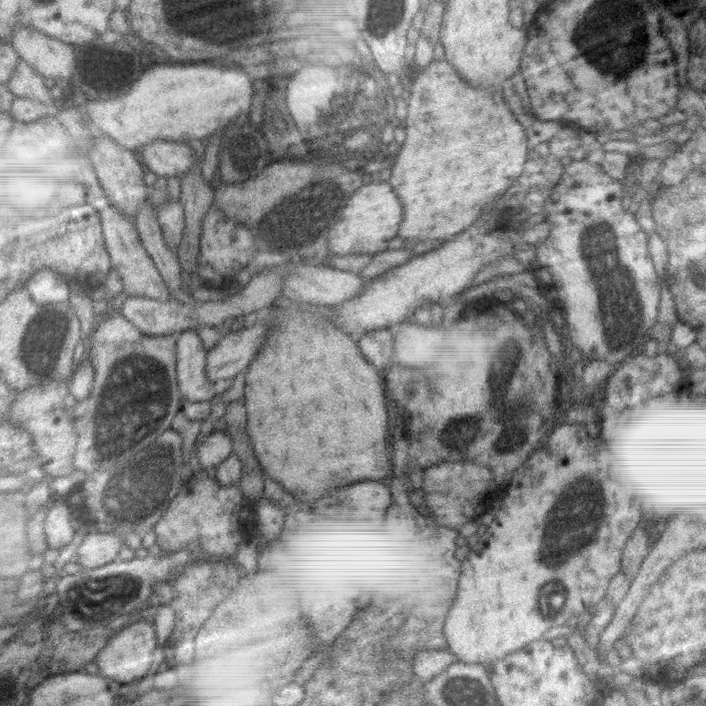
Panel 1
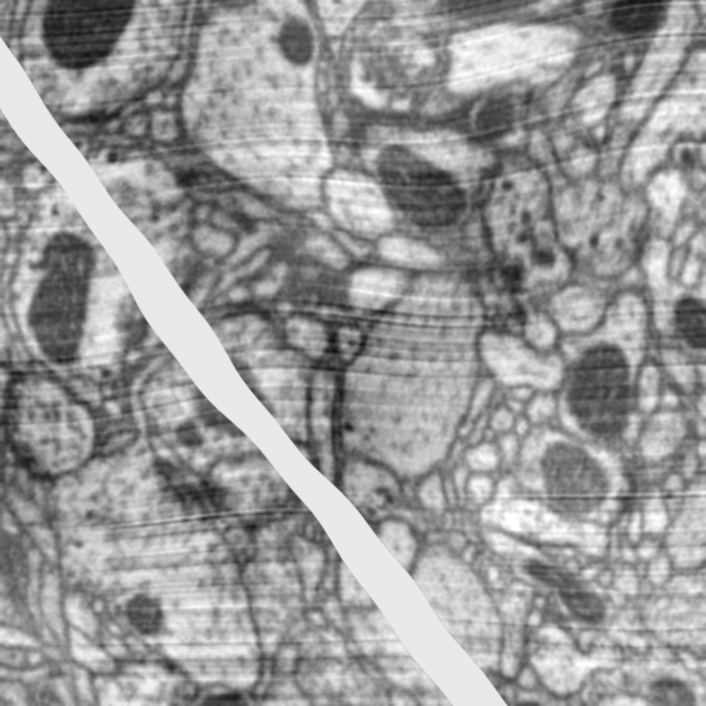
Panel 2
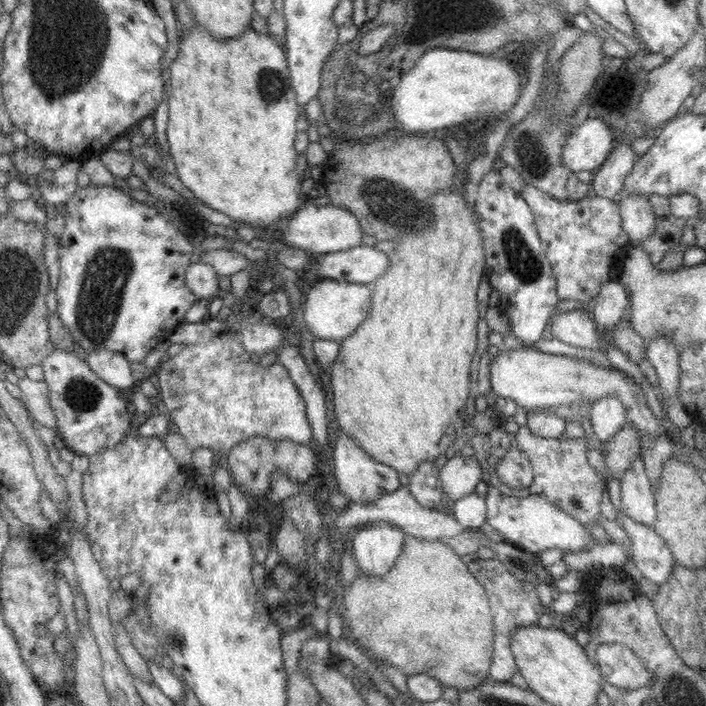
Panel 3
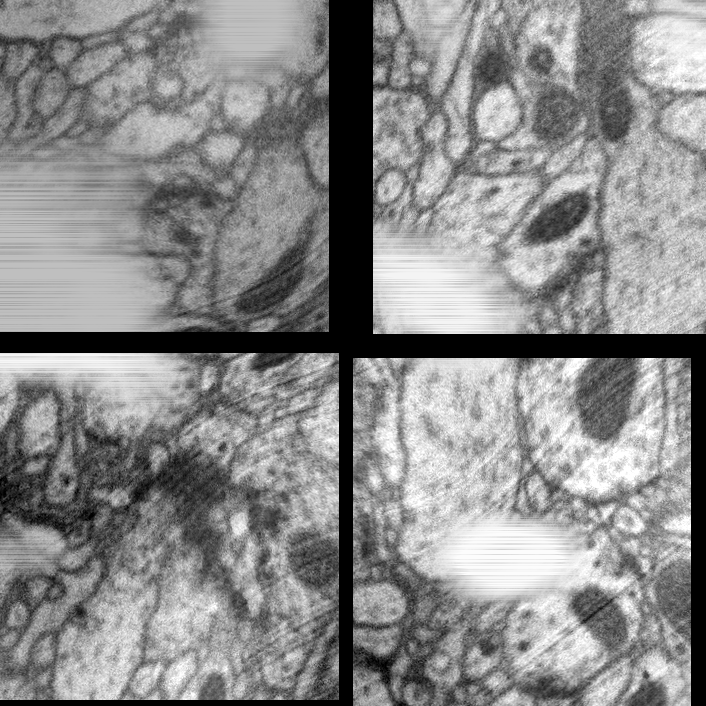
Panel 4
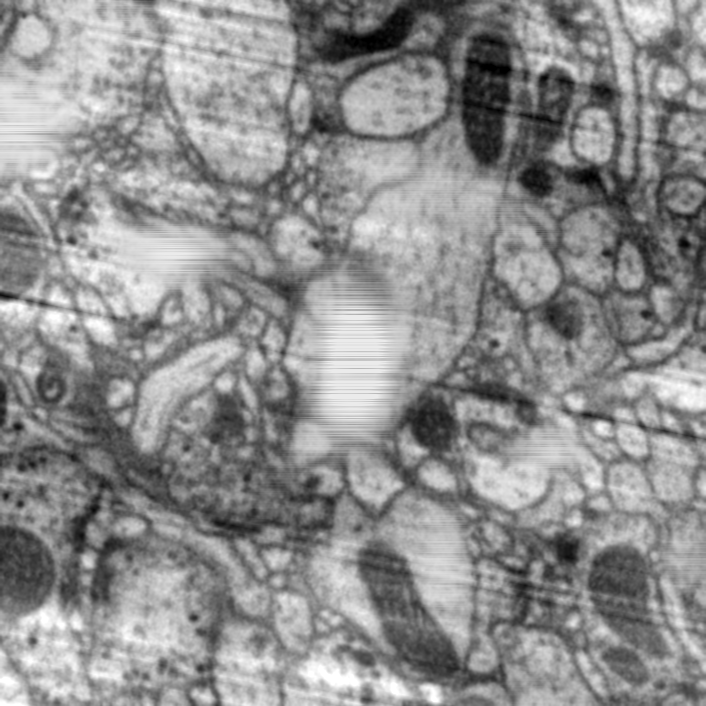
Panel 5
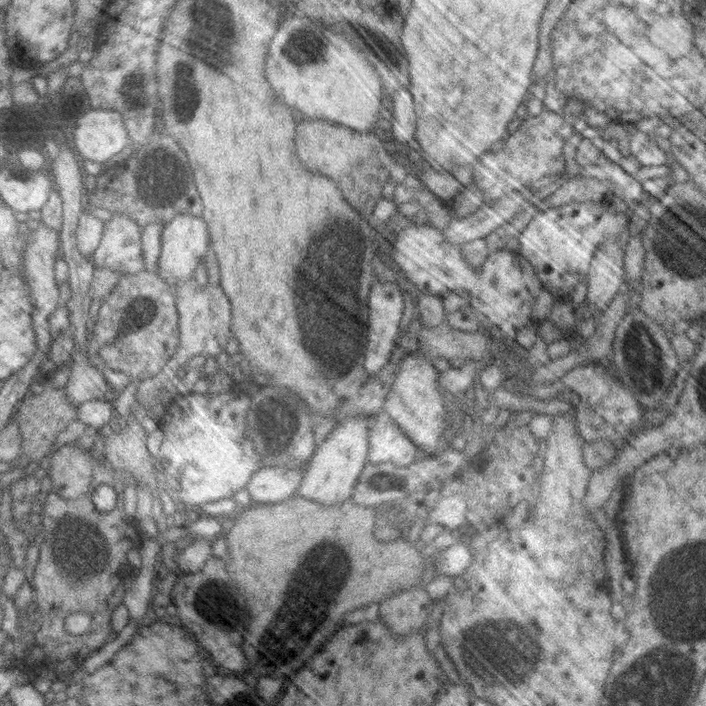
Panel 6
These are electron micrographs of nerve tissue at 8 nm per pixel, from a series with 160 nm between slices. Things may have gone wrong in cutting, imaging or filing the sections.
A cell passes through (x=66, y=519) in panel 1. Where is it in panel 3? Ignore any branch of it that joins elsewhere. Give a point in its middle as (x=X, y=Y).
(x=637, y=500)

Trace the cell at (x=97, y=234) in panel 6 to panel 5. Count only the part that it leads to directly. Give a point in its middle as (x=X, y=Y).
(x=632, y=272)

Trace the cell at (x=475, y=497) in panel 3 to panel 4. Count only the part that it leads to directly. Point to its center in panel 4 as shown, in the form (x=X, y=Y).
(x=220, y=149)

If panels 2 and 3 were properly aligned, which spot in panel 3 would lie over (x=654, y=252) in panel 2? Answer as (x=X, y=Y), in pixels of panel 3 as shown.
(x=634, y=273)

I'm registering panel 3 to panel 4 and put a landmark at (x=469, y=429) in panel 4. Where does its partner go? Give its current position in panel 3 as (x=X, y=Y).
(x=222, y=79)

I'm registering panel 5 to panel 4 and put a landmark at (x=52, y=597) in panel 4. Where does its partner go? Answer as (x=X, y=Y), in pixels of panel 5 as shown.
(x=288, y=602)

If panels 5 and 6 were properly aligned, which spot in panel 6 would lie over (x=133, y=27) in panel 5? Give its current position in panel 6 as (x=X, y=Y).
(x=563, y=22)

